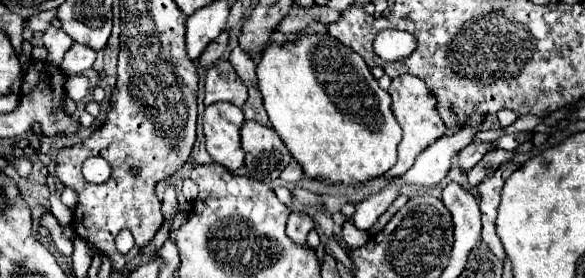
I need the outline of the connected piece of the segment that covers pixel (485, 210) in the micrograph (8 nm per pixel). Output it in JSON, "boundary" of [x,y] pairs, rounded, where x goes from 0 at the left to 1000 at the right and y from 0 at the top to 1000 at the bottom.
{"boundary":[[[860,583],[843,626],[836,626],[826,655],[815,662],[819,683],[819,741],[826,770],[826,871],[836,885],[836,899],[860,942],[863,906],[856,885],[856,863],[846,849],[846,784],[850,784],[850,741],[853,741],[853,691],[863,655],[863,640],[891,604],[887,583]]]}

